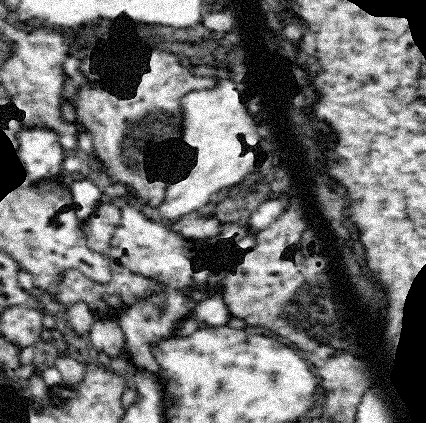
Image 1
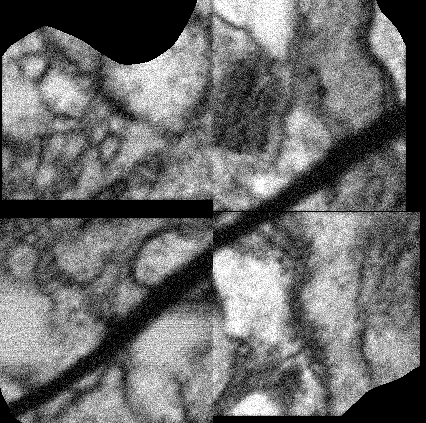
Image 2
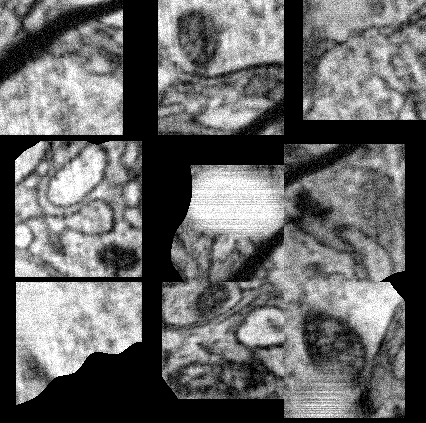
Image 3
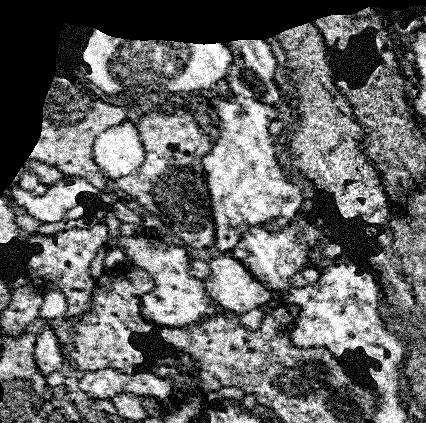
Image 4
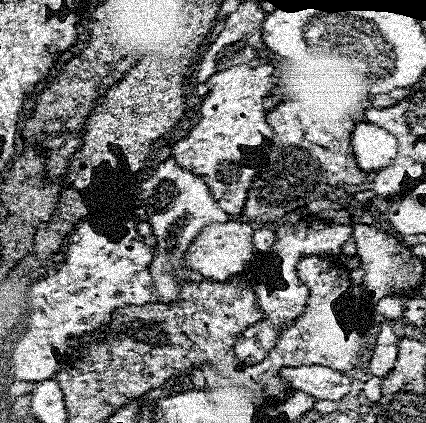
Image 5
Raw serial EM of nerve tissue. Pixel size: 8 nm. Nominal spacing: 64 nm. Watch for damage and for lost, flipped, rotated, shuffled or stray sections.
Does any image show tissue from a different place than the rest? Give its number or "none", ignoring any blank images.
3

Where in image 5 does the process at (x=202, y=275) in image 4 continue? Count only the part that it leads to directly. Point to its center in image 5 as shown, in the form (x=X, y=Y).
(x=262, y=240)

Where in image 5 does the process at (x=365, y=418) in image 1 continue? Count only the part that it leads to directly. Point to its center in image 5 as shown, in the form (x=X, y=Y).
(x=45, y=401)

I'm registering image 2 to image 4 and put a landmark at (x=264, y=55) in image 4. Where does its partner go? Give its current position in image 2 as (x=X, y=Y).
(x=310, y=390)

